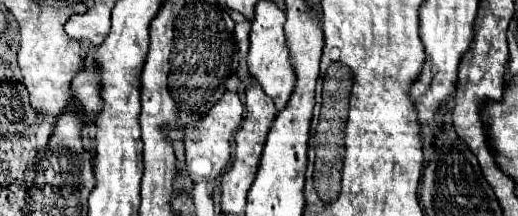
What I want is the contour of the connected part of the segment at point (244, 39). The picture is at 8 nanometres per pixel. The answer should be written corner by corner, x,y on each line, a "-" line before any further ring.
244,21
244,23
236,23
234,27
234,38
237,49
242,53
242,57
246,57
248,53
248,33
250,33
250,23

